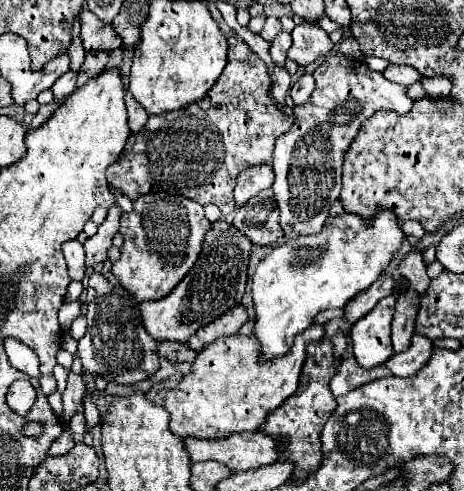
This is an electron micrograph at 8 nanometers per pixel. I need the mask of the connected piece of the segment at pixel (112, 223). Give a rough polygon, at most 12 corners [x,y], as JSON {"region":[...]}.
{"region":[[120,206],[108,210],[98,232],[84,242],[86,268],[108,258],[118,232]]}

